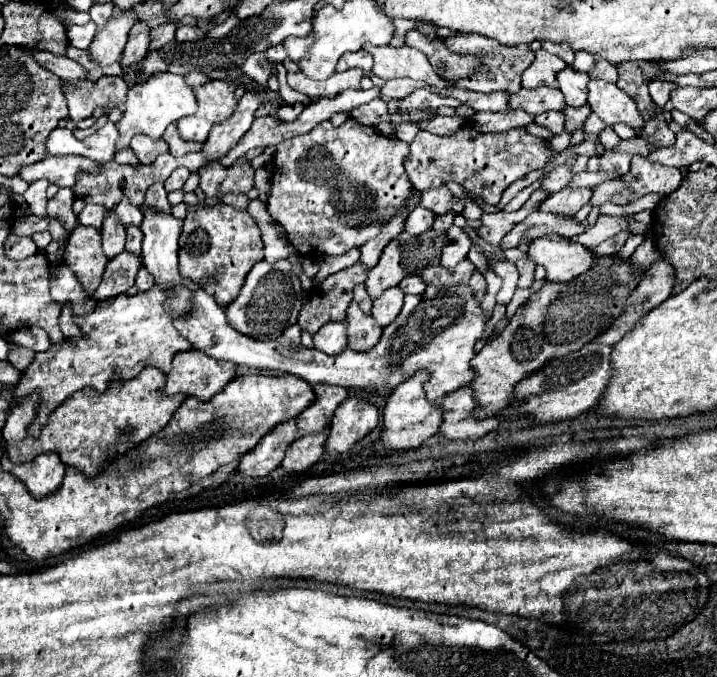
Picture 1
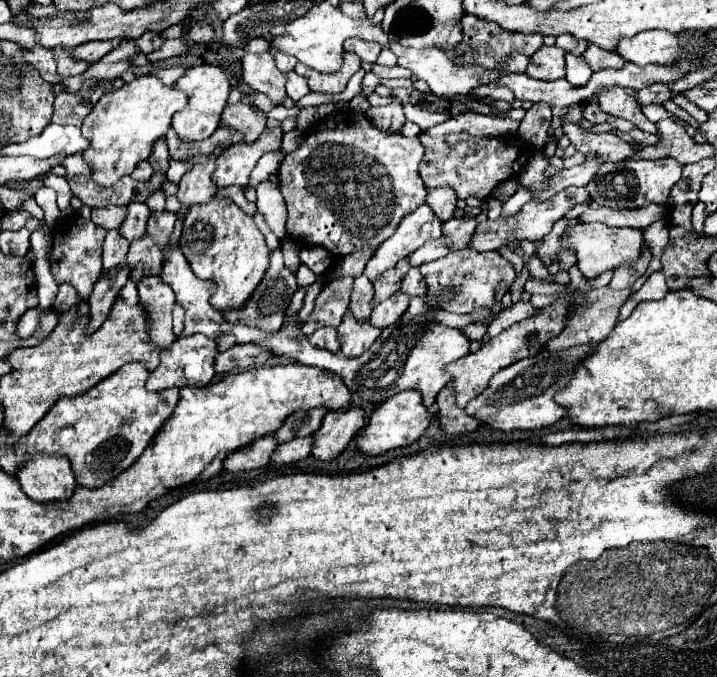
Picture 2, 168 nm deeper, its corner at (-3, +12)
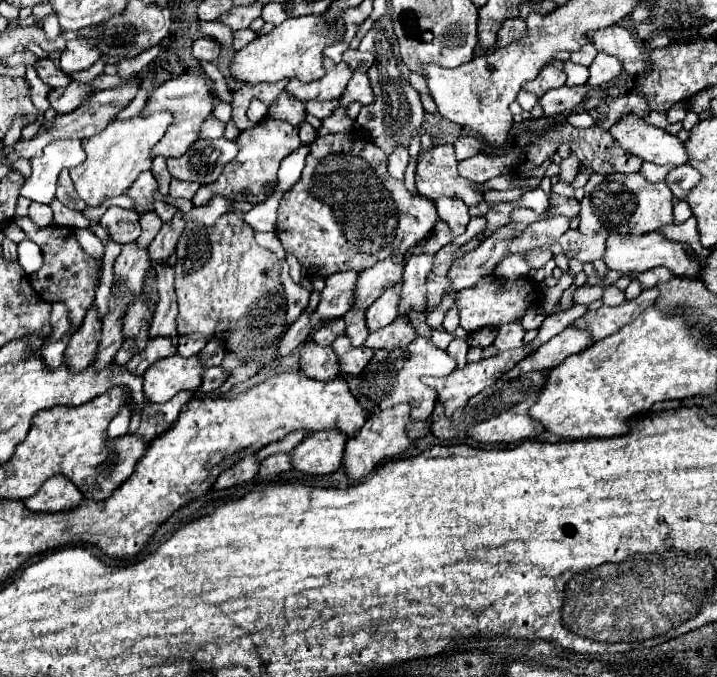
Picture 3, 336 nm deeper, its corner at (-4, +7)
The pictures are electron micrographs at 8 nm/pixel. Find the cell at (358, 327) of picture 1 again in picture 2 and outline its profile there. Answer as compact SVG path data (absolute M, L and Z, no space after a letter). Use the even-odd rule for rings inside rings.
M351 312L343 316L343 322L337 326L337 340L341 344L341 352L351 358L351 356L361 356L381 334L381 330L373 328L369 322L357 322Z

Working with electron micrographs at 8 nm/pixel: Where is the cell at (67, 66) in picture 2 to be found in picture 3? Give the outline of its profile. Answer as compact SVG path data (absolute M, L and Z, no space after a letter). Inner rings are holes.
M44 57L38 61L36 73L50 87L62 87L62 85L68 85L72 81L70 75L66 75L60 67L56 67L56 63L50 57Z

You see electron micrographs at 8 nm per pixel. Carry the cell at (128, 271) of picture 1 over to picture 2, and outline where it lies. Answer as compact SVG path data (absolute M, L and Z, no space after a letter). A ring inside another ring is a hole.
M113 270L109 272L109 276L101 276L101 280L95 284L93 294L89 296L87 304L89 304L89 324L85 326L85 332L93 334L97 332L97 328L107 320L111 306L119 294L119 290L123 288L123 284L129 278L129 270Z

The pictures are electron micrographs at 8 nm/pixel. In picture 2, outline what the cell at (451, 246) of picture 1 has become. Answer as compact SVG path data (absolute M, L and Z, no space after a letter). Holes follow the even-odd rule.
M437 238L437 240L425 242L419 250L415 250L415 252L407 258L409 264L411 264L411 266L421 266L421 264L425 264L425 262L429 262L429 260L437 260L437 258L441 258L441 256L447 256L451 250L449 250L449 246L447 246L445 242L447 242L445 238Z

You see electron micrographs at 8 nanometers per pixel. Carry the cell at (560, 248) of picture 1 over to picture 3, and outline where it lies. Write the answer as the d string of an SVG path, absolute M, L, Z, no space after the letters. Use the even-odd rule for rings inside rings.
M644 233L644 235L610 235L606 239L604 263L610 271L620 273L642 273L654 267L668 267L678 277L698 277L698 263L690 261L682 243L668 241L660 233Z

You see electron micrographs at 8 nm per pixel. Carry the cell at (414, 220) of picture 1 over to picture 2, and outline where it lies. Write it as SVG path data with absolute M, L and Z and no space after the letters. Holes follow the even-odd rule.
M427 204L419 206L415 212L405 216L395 234L377 248L363 274L375 282L385 270L393 268L401 258L407 258L427 240L441 238L441 224L443 222L437 220L435 212Z

